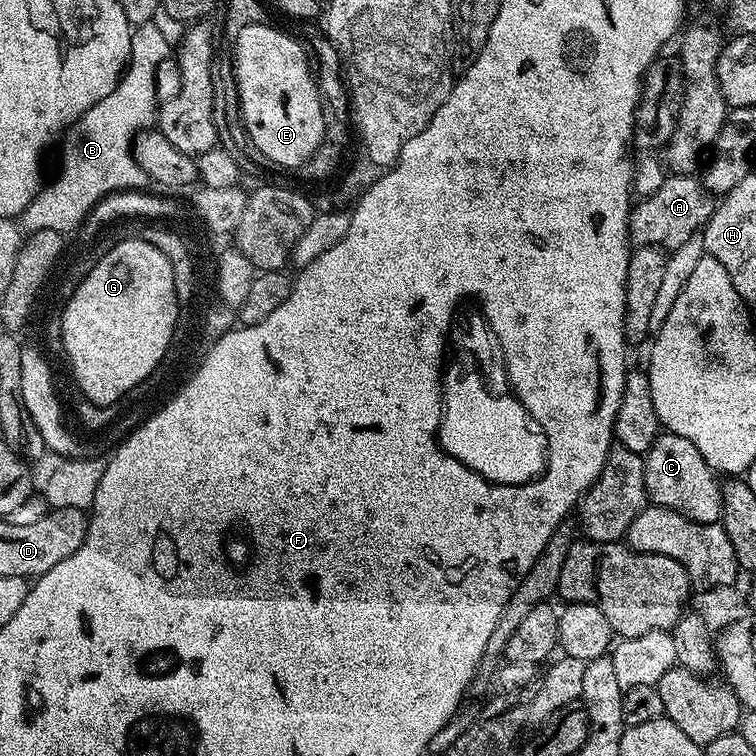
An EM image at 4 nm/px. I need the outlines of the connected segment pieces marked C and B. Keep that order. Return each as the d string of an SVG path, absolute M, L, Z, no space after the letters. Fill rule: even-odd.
M664 430L657 436L654 446L643 453L644 481L649 501L653 505L669 508L699 524L717 523L724 515L724 493L717 473L698 454L698 446L690 438Z
M138 24L132 29L128 67L120 81L90 110L69 124L60 148L60 173L45 183L36 197L24 207L18 223L25 233L54 230L74 233L100 200L112 193L140 190L149 183L148 173L134 155L134 141L141 132L151 129L158 116L154 74L158 62L169 59L170 45L153 24Z

